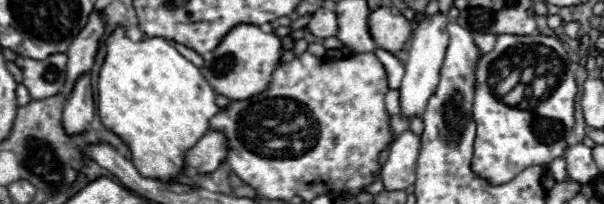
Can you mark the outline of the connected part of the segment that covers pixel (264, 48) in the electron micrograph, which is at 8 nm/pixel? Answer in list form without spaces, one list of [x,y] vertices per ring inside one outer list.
[[[238,24],[224,36],[220,46],[204,58],[206,66],[202,68],[202,74],[216,94],[222,94],[230,100],[246,100],[262,94],[270,86],[272,74],[280,66],[282,40],[274,32],[264,32],[260,26]]]

